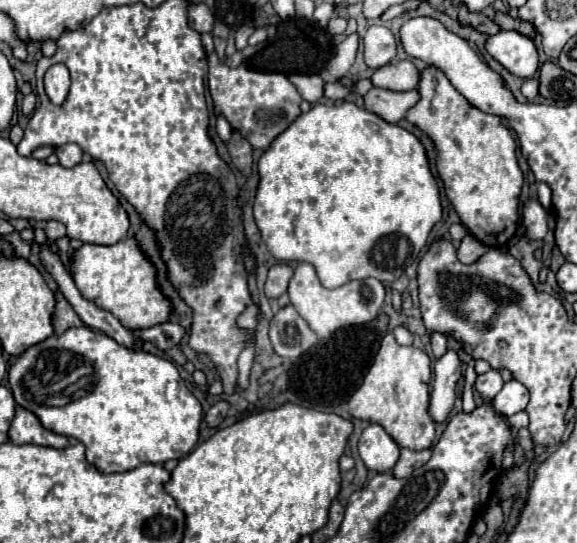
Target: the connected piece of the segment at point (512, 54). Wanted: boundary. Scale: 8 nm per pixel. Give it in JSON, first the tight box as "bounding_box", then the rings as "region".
{"bounding_box":[485,31,537,79],"region":[[[499,31],[485,41],[485,49],[515,77],[529,79],[537,71],[537,49],[529,37],[517,31]]]}

